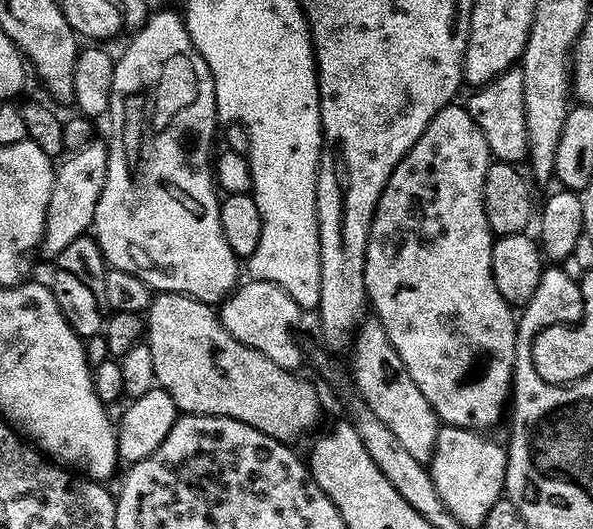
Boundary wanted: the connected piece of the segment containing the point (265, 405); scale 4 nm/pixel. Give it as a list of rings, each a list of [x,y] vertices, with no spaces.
[[[166,290],[154,293],[143,318],[143,330],[147,335],[151,364],[155,364],[156,385],[171,396],[181,414],[234,418],[286,444],[296,443],[300,434],[307,433],[320,420],[321,398],[316,388],[307,379],[300,378],[300,373],[279,368],[279,364],[263,356],[263,352],[235,340],[235,336],[221,326],[218,311],[210,303]]]

